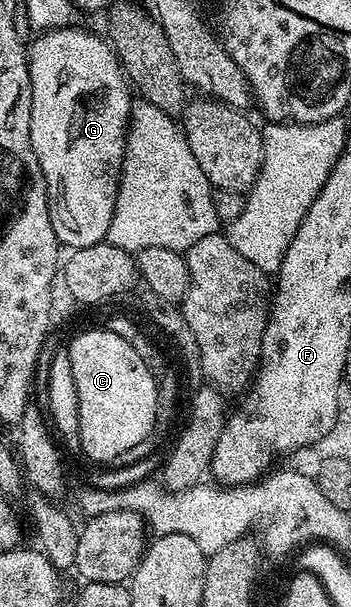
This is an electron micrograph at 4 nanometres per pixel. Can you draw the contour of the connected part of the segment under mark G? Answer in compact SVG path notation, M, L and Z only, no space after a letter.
M78 25L41 32L29 44L28 54L32 85L30 140L48 189L52 229L59 244L66 246L67 243L67 248L96 245L105 240L116 209L118 178L122 175L126 132L130 126L131 84L111 44L102 35L81 31Z

